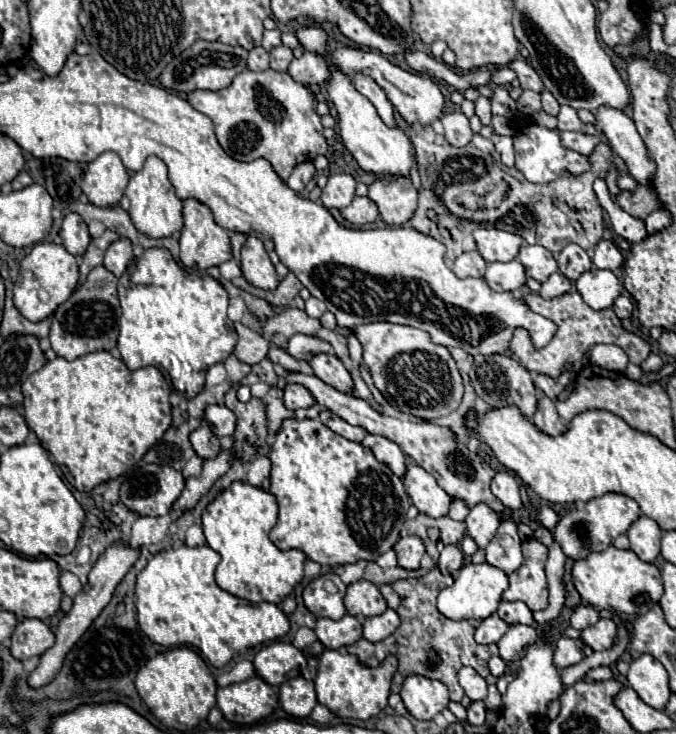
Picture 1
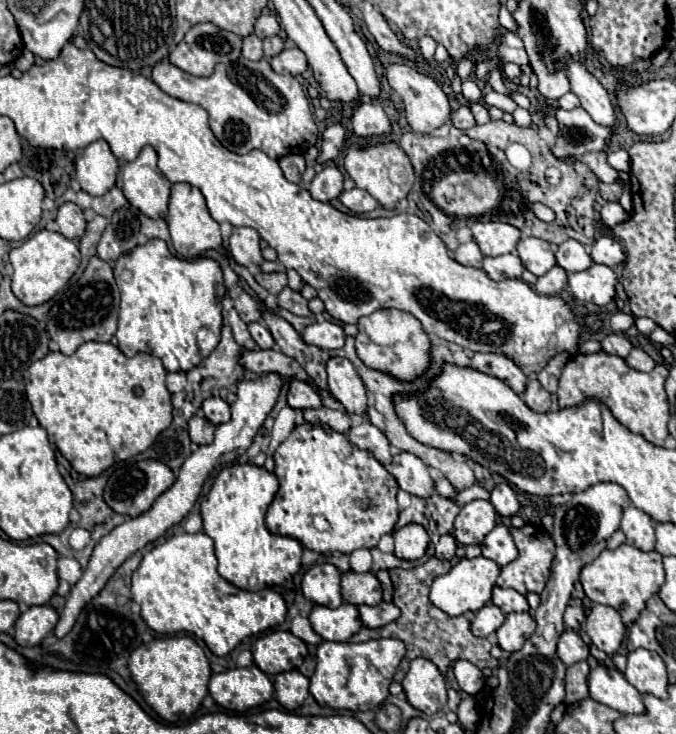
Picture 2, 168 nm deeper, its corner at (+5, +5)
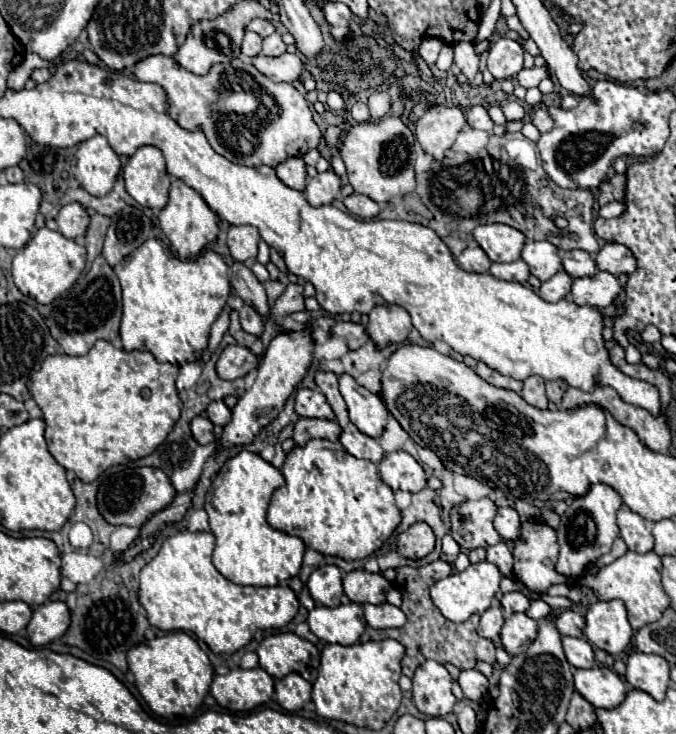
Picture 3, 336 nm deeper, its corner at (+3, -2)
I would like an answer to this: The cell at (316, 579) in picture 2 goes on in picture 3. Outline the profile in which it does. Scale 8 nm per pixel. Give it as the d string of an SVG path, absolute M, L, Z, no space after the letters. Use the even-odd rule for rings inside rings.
M320 566L308 578L308 592L316 604L336 608L342 604L342 572L336 566Z

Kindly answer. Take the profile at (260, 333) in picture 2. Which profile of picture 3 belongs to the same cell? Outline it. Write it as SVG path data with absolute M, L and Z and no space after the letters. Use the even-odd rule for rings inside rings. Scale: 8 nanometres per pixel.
M244 306L240 310L240 324L252 336L258 336L260 338L262 332L264 332L264 322L262 322L260 314L254 312L254 308L250 308L250 306Z

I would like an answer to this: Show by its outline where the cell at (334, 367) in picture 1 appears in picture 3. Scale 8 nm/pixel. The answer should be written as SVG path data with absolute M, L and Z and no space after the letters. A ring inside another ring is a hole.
M340 374L338 384L340 384L340 394L348 406L350 422L360 432L380 438L388 414L382 400L372 392L368 392L366 388L362 388L350 374Z

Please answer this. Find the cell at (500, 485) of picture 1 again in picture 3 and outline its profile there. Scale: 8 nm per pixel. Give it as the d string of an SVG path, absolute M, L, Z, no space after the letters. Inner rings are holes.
M510 506L498 508L498 514L494 518L494 528L498 530L498 534L504 540L516 540L518 538L518 532L520 532L518 512L514 508L510 508Z

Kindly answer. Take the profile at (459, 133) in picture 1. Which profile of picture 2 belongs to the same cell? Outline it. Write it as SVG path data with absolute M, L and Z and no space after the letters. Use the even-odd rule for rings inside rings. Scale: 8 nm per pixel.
M462 105L460 109L456 109L456 111L452 113L452 125L454 125L454 127L458 127L458 129L474 127L474 125L476 125L476 121L474 121L474 115L472 115L470 107Z

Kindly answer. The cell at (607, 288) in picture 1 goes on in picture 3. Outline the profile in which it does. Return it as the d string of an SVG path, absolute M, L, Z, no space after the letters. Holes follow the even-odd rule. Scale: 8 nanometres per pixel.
M596 272L590 278L574 278L572 300L580 306L594 306L602 310L616 300L620 290L622 286L616 276L610 272Z

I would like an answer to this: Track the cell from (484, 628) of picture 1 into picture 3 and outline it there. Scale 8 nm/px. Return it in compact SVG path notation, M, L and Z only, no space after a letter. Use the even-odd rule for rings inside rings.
M498 604L490 606L482 616L480 616L480 628L478 628L478 634L482 638L488 638L488 640L494 640L498 638L500 630L502 630L502 624L504 624L504 616L502 616L502 608Z

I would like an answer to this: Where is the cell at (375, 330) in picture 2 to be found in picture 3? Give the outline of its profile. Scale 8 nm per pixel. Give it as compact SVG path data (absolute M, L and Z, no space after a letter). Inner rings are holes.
M378 306L368 316L366 332L376 348L404 342L412 330L410 314L398 306Z

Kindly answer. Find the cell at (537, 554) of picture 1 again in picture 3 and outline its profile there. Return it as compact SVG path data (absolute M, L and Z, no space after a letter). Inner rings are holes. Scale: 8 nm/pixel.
M528 520L522 524L522 532L514 542L514 558L516 558L514 576L532 592L546 592L552 584L566 582L564 576L558 576L558 572L554 572L554 564L558 558L558 540L556 532L544 522Z

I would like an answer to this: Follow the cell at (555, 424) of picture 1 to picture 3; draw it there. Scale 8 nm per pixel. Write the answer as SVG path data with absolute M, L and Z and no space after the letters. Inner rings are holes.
M530 376L524 380L524 388L520 396L534 408L548 408L548 398L544 392L544 380L538 376Z

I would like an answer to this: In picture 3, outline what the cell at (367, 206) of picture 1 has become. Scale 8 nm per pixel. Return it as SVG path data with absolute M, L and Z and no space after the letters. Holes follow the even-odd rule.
M352 194L348 198L344 198L344 206L358 218L364 218L364 220L370 220L370 218L376 218L378 212L380 212L380 206L370 200L368 196L362 196L362 194Z

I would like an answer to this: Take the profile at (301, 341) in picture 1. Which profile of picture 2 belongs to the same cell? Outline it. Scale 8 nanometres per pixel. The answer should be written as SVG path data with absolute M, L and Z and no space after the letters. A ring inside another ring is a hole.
M322 321L322 323L308 325L306 331L302 333L302 337L308 345L318 345L324 351L342 349L344 341L346 341L342 325L332 323L332 321Z

